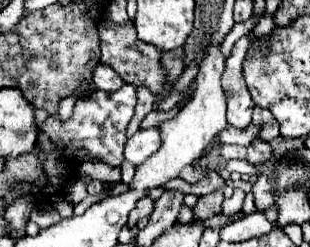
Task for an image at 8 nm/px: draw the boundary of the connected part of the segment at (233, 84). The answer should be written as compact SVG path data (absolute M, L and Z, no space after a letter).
M264 16L248 36L242 36L234 44L232 54L226 60L226 70L222 74L222 86L224 86L224 94L226 94L226 104L228 104L228 124L232 124L236 128L246 128L250 124L250 116L252 116L252 108L254 108L248 88L244 86L242 62L250 48L250 42L254 42L258 36L268 34L272 30L270 24L272 24L272 16Z

